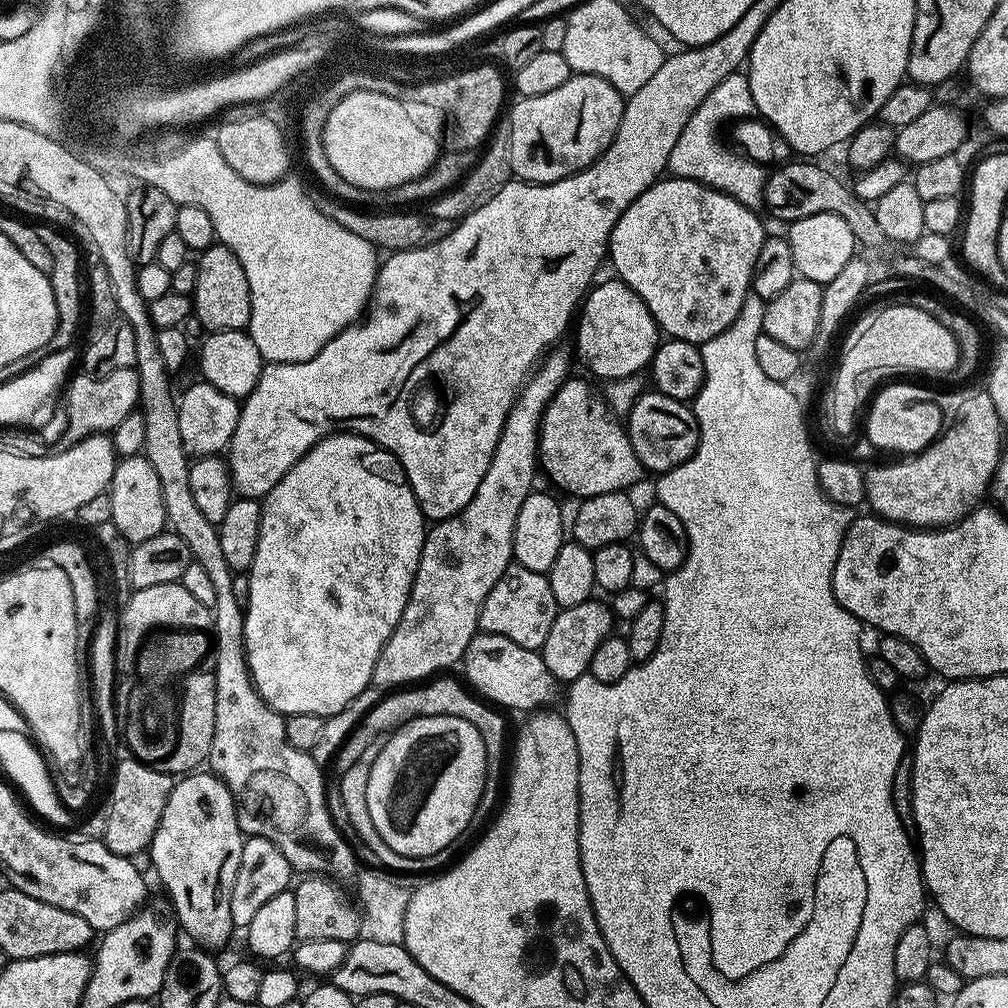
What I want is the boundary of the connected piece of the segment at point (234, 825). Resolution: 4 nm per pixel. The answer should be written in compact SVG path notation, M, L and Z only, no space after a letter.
M197 770L181 775L173 783L162 810L162 818L156 827L156 833L150 845L152 868L160 879L162 887L172 899L172 908L176 911L174 920L188 936L193 936L197 945L208 950L216 950L223 940L234 933L230 918L230 890L234 890L234 878L238 874L238 862L242 858L242 846L245 835L238 826L236 803L228 792L228 787L208 770Z

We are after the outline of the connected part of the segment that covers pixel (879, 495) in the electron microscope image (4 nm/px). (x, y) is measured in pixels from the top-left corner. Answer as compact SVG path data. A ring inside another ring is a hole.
M980 390L969 400L960 404L964 417L950 423L943 429L936 440L924 451L900 458L897 464L880 464L877 468L868 468L864 473L864 494L866 504L875 515L886 520L893 520L895 524L906 524L913 528L943 528L949 524L956 524L964 516L981 503L983 496L989 495L992 479L1000 461L1002 445L1000 445L1000 431L1002 425L998 418L998 410L994 410L994 402L990 402L987 391Z

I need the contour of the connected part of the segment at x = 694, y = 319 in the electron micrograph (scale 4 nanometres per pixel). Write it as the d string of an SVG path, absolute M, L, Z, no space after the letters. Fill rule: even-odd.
M661 178L655 184L651 184L637 200L630 202L630 206L626 206L622 218L618 218L608 239L607 259L610 264L612 260L612 268L616 271L613 273L618 279L626 286L630 286L630 290L634 290L634 294L638 294L638 298L642 298L642 302L646 302L646 310L650 310L650 314L656 320L657 328L665 337L685 340L699 346L710 338L722 334L722 330L726 330L726 326L730 326L730 322L734 322L734 318L738 318L738 310L742 310L742 302L750 295L755 263L758 262L759 251L762 250L763 242L766 239L764 224L756 215L757 213L753 209L747 208L742 202L730 198L725 192L719 192L705 184L699 184L697 180Z

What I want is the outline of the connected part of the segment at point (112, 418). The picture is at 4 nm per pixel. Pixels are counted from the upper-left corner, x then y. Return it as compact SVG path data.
M135 367L119 368L105 376L74 376L66 388L68 429L58 441L60 448L70 448L80 440L85 440L87 436L111 433L112 429L118 426L118 422L126 418L126 414L137 411L140 402L140 387Z

